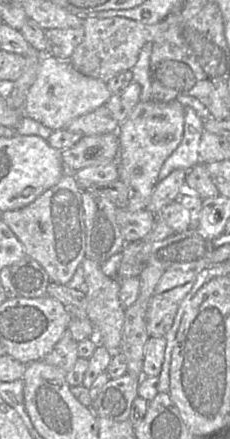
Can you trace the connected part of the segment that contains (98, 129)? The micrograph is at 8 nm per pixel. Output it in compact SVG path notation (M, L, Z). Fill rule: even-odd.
M103 104L94 111L75 118L65 129L83 136L93 136L111 132L116 133L119 124L113 118L107 106Z

